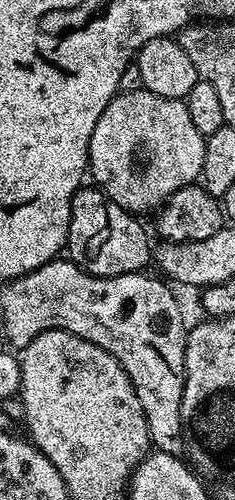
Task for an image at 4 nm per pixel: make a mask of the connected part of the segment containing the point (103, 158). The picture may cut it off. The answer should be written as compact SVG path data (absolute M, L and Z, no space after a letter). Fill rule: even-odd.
M142 88L120 92L101 112L97 128L89 140L87 164L90 177L95 177L94 185L109 195L121 208L136 216L143 216L146 210L158 211L164 202L181 188L192 185L202 175L205 160L205 136L197 132L189 116L186 101L181 98L166 98Z

